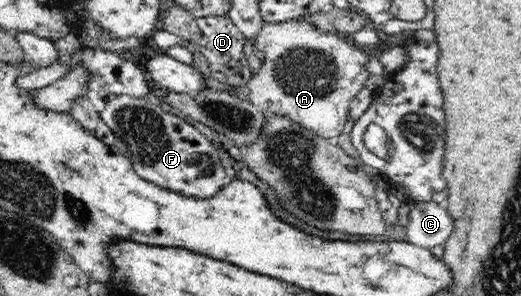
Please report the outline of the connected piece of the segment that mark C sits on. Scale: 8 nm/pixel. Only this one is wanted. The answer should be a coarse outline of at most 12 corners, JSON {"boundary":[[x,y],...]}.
{"boundary":[[411,206],[405,240],[426,249],[455,231],[449,208]]}

